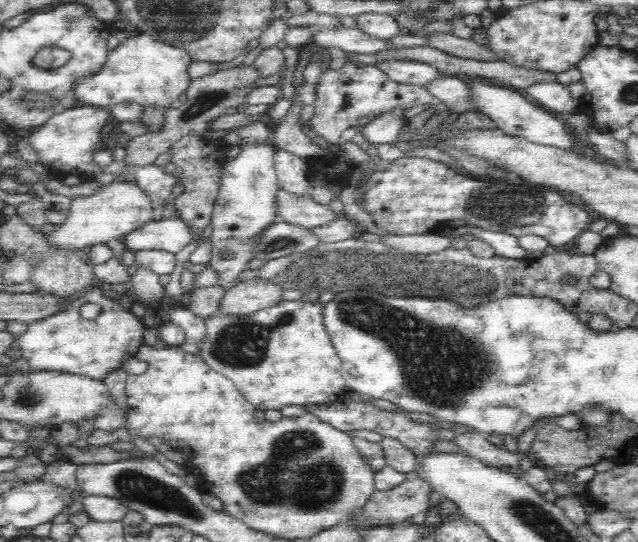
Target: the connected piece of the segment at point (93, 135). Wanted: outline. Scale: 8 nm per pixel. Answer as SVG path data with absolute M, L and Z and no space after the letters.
M74 107L48 119L34 133L30 133L28 141L34 148L38 162L47 167L50 178L62 181L68 175L73 175L80 181L94 179L98 173L104 171L104 167L94 161L94 155L105 148L100 131L111 118L113 113L102 108Z

